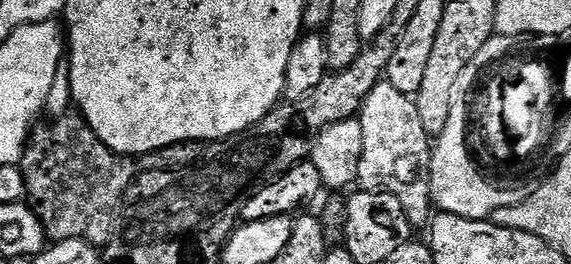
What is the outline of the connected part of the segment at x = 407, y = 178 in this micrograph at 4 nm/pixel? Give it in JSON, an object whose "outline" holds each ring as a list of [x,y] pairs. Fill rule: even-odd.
{"outline":[[[388,82],[375,85],[366,95],[360,112],[364,145],[360,153],[357,182],[367,191],[390,191],[403,200],[426,199],[428,183],[424,172],[430,165],[432,136],[420,121],[418,104]]]}

